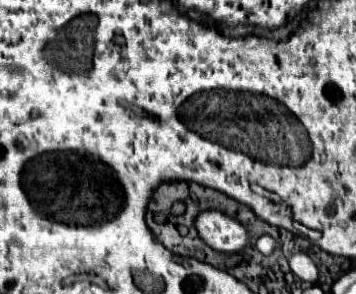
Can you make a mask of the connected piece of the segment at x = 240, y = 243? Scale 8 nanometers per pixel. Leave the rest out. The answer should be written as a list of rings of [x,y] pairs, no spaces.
[[[203,212],[197,216],[197,232],[209,246],[221,252],[241,252],[249,242],[247,230],[219,212]]]

